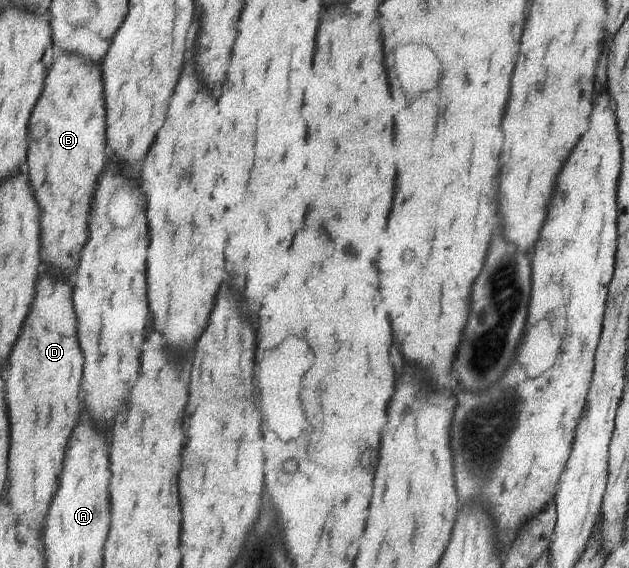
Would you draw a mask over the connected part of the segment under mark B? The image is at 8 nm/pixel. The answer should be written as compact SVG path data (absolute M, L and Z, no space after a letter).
M62 53L46 77L46 91L30 119L28 171L38 203L42 203L42 261L62 273L70 273L80 261L80 251L88 241L90 201L96 181L108 163L104 107L100 65L76 53Z

